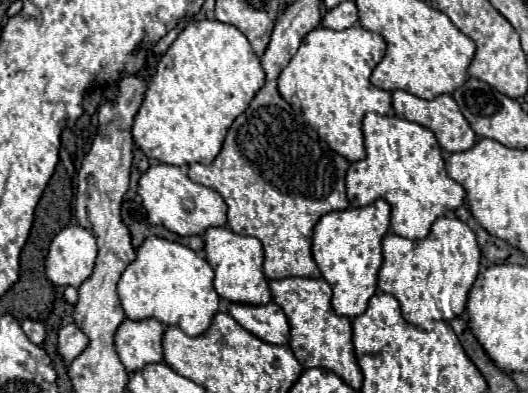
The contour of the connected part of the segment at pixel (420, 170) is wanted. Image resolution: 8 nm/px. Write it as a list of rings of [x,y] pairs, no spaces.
[[[366,114],[362,122],[366,158],[352,162],[346,172],[346,196],[350,206],[368,206],[384,198],[390,208],[390,230],[398,236],[418,240],[428,236],[432,222],[438,216],[454,212],[464,200],[464,188],[444,170],[442,150],[432,130],[398,118]]]

